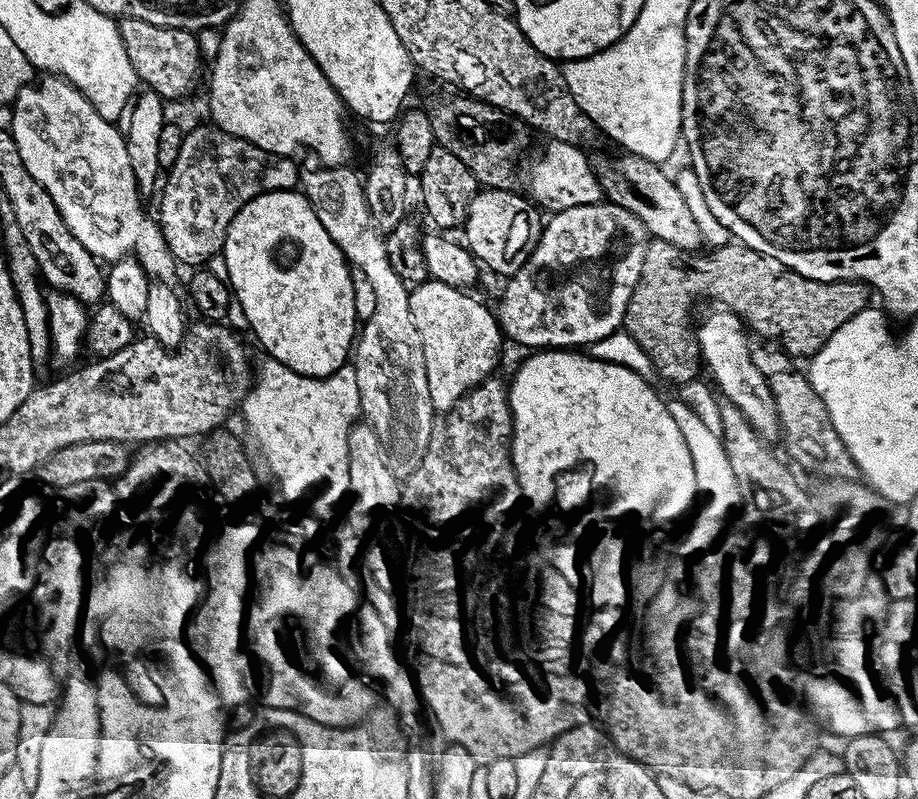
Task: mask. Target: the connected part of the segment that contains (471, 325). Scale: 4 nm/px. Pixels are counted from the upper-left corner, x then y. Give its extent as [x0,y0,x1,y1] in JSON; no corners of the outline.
[408,278,502,413]

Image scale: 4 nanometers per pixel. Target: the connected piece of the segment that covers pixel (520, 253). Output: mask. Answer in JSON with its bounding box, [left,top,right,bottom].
[462,194,542,278]

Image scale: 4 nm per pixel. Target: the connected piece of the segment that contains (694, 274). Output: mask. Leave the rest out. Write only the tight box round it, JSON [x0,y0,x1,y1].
[622,239,870,386]

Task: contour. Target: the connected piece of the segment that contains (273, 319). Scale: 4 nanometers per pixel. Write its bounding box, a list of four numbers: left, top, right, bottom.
[222,191,358,376]

